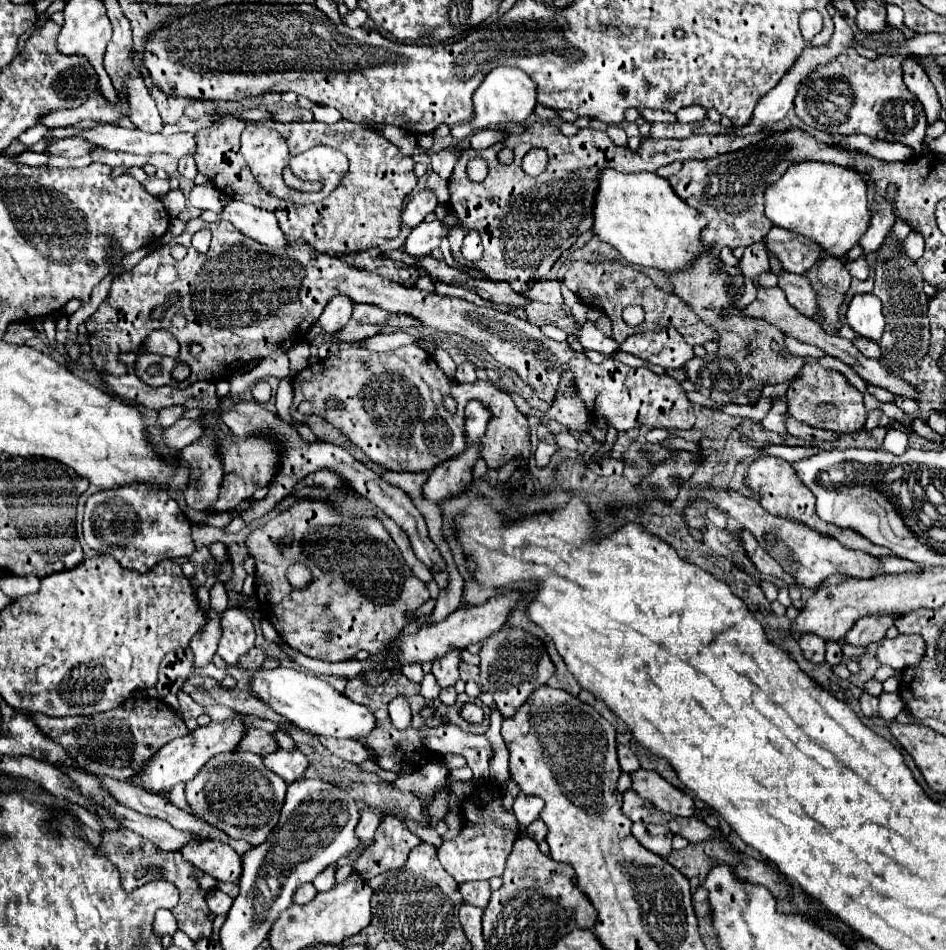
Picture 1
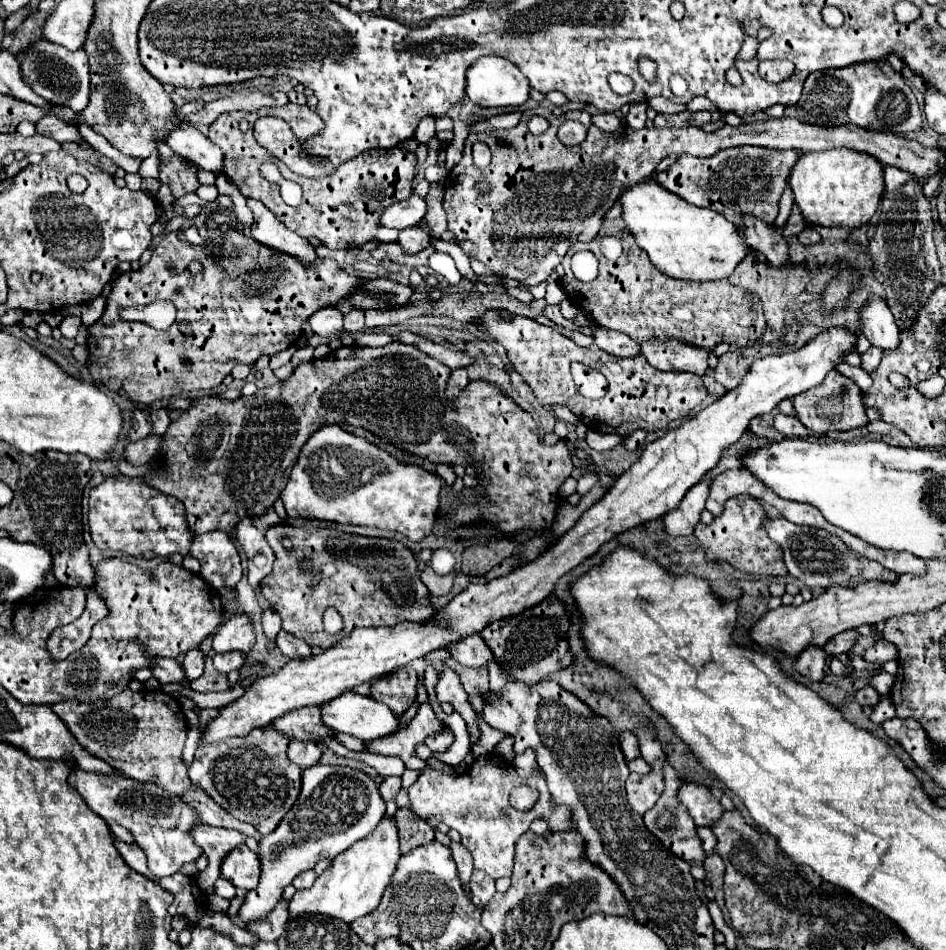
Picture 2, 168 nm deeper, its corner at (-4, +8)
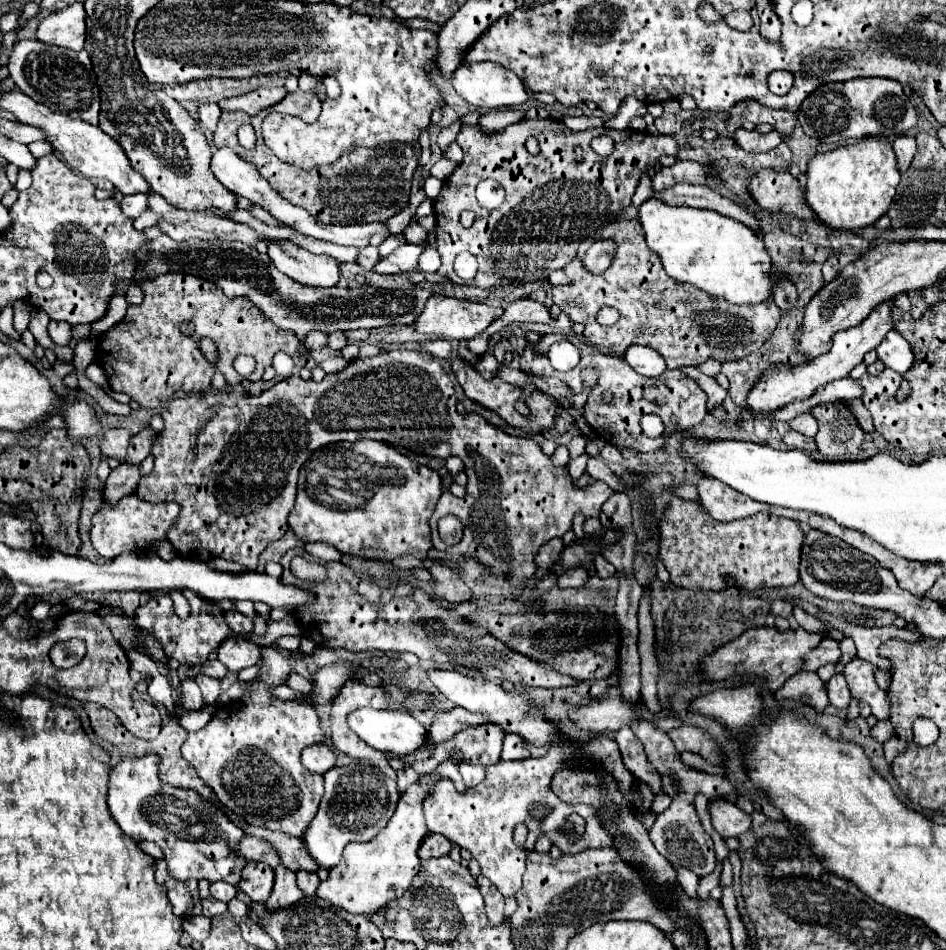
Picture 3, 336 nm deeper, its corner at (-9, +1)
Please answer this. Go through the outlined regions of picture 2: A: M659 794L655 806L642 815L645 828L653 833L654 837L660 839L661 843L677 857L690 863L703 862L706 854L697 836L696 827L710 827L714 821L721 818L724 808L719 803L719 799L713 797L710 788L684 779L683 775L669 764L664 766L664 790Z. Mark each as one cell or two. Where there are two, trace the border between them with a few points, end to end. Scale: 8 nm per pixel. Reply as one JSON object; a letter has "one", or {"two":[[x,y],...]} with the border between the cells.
{"A":{"two":[[684,779],[677,786],[675,797],[686,809],[696,826]]}}

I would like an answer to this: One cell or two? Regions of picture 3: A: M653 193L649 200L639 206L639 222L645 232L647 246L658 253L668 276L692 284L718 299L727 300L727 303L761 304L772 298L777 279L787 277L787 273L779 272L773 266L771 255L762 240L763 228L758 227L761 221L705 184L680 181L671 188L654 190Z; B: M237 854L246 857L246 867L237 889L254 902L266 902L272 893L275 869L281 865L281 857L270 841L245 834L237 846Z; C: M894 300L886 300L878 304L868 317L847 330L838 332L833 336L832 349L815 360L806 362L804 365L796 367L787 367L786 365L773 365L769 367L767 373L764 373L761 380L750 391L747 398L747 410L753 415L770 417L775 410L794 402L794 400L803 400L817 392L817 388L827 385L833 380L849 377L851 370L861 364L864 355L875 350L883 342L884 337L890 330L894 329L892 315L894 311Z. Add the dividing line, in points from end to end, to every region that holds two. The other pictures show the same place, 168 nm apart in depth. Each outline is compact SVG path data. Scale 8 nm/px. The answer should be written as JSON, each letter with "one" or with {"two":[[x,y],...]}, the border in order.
{"A":{"two":[[651,198],[654,197],[672,206],[685,205],[712,209],[748,224],[762,237]]},"B":{"two":[[247,861],[265,862],[274,869]]},"C":"one"}

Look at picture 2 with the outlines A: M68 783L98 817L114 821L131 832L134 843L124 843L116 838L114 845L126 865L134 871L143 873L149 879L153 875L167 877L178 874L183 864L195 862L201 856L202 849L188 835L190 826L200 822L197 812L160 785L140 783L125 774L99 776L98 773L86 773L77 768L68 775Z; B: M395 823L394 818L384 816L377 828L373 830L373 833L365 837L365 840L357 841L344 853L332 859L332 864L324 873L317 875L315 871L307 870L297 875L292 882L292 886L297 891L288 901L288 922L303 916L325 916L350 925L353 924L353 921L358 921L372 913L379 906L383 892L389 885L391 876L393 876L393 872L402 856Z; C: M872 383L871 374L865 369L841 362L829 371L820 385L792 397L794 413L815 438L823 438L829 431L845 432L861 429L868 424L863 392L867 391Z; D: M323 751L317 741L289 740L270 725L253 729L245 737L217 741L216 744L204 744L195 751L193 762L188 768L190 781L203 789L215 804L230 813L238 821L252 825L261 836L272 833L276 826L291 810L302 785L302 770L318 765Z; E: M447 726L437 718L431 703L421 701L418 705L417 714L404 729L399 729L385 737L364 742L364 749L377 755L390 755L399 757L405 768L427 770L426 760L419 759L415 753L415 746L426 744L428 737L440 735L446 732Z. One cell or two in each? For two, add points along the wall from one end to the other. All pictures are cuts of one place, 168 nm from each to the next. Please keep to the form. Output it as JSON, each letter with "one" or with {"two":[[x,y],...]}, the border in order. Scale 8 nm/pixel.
{"A":{"two":[[134,841],[144,853],[147,866],[153,874]]},"B":{"two":[[318,875],[308,888],[297,890]]},"C":{"two":[[836,368],[850,378],[864,391]]},"D":{"two":[[290,740],[286,749],[286,756],[302,769]]},"E":"one"}

